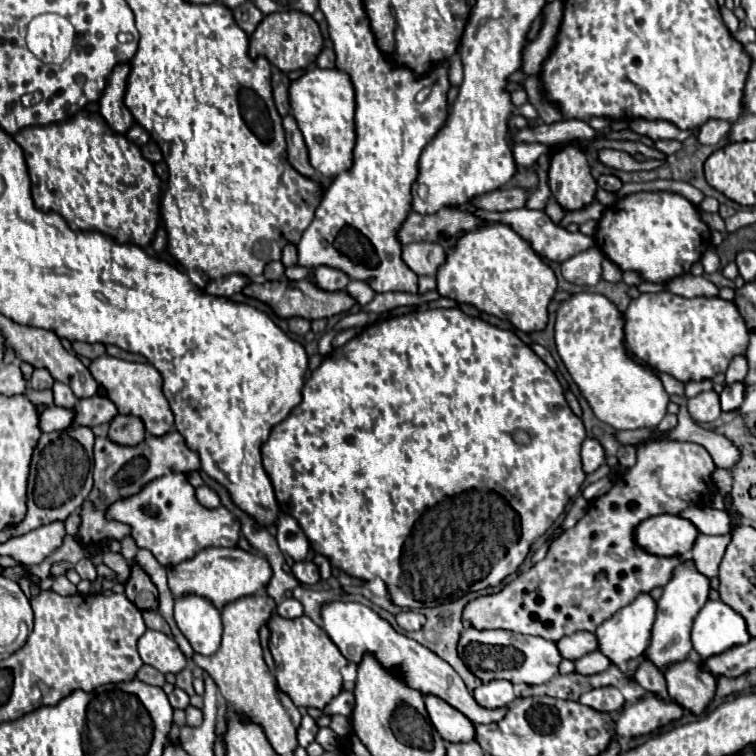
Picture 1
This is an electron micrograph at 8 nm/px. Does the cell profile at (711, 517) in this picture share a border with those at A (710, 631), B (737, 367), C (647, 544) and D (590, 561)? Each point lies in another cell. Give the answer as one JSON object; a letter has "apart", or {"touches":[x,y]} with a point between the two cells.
{"A":"apart","B":"apart","C":{"touches":[691,523]},"D":{"touches":[689,506]}}

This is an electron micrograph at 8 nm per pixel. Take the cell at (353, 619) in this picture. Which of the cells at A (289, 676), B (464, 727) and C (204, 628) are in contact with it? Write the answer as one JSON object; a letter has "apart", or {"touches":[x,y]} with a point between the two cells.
{"A":{"touches":[334,644]},"B":{"touches":[451,707]},"C":"apart"}

